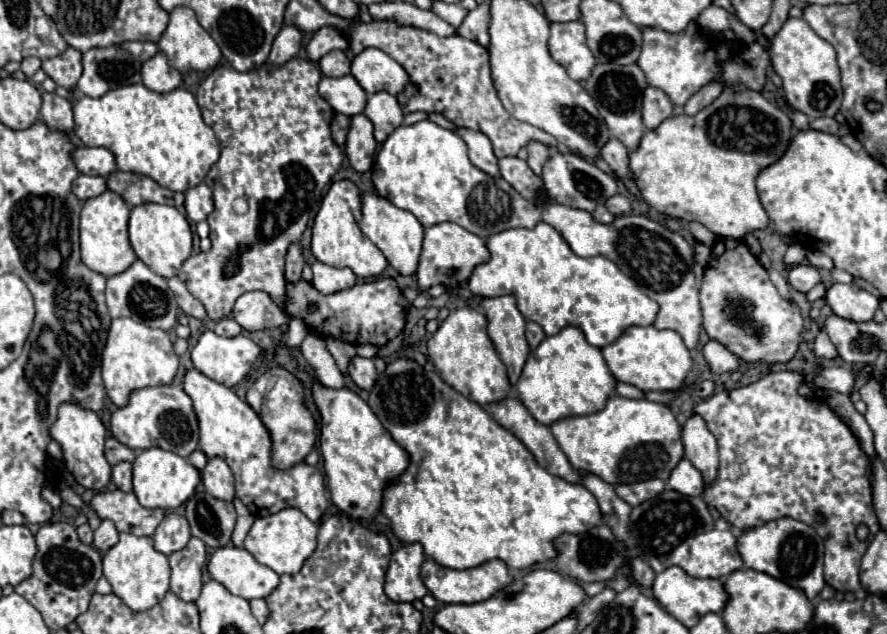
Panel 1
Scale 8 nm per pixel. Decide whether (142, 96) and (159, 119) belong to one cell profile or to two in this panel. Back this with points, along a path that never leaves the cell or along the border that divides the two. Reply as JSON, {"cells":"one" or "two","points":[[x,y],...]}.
{"cells":"one","points":[[159,102]]}

